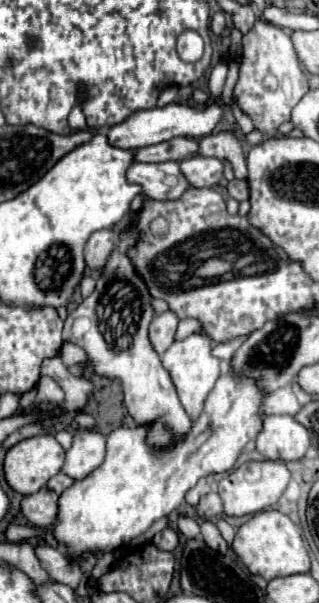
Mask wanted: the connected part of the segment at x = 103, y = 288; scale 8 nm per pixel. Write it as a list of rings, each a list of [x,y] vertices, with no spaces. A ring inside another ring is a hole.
[[[134,229],[120,235],[118,247],[110,255],[94,293],[68,315],[62,335],[64,341],[76,343],[88,353],[96,375],[122,381],[124,405],[130,417],[136,425],[148,427],[148,445],[162,451],[174,447],[178,439],[184,439],[192,429],[192,421],[180,405],[172,379],[148,339],[148,325],[154,319],[150,293],[126,257],[126,251],[136,243],[136,239],[138,233]]]

